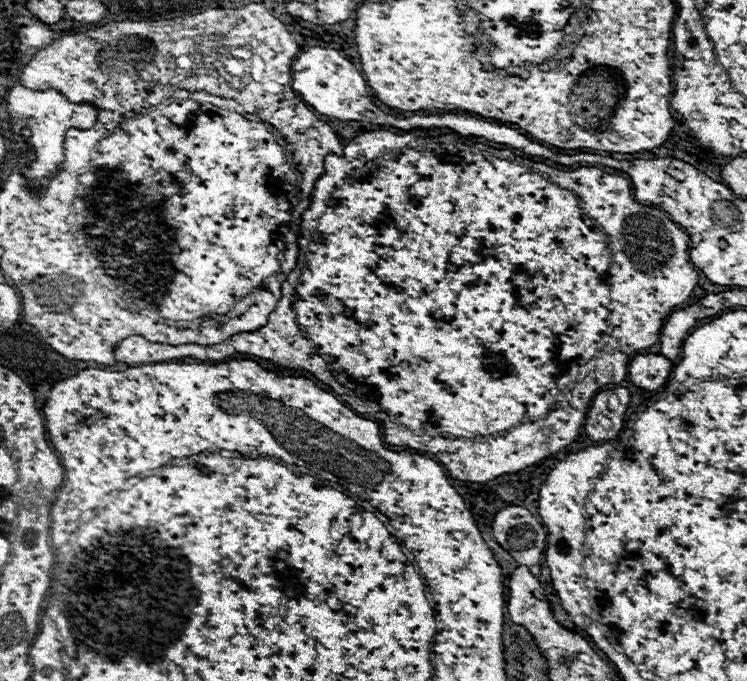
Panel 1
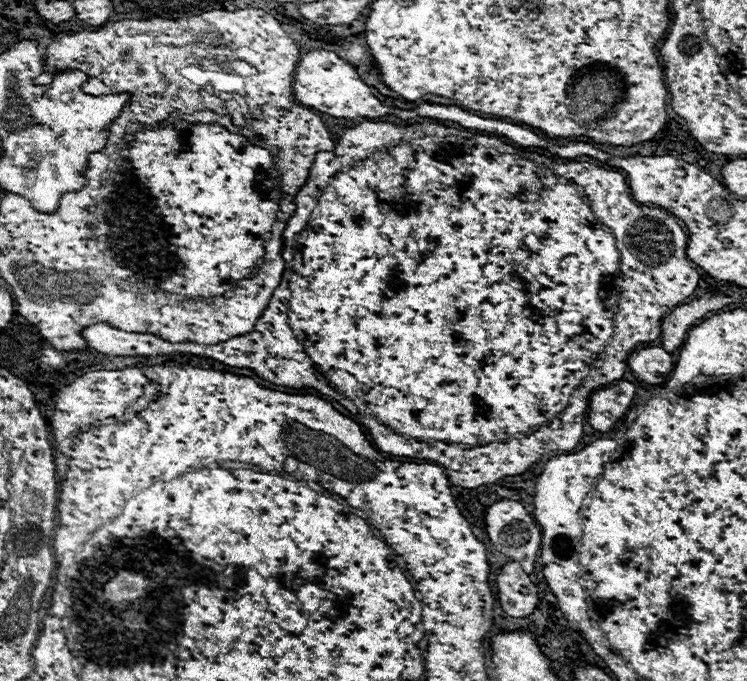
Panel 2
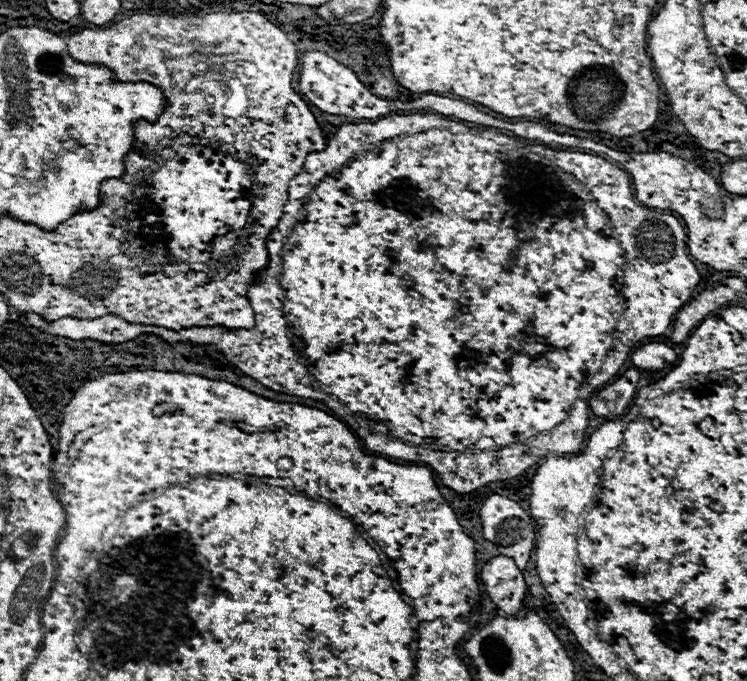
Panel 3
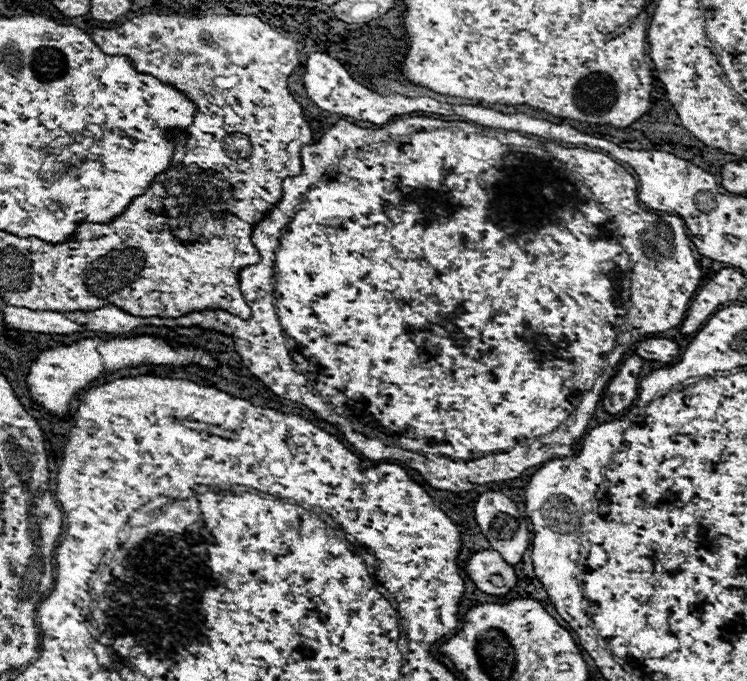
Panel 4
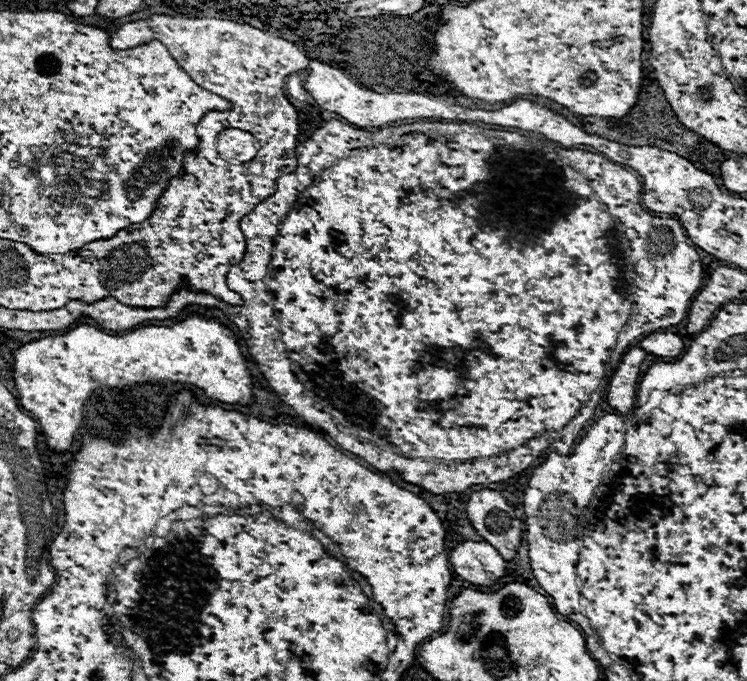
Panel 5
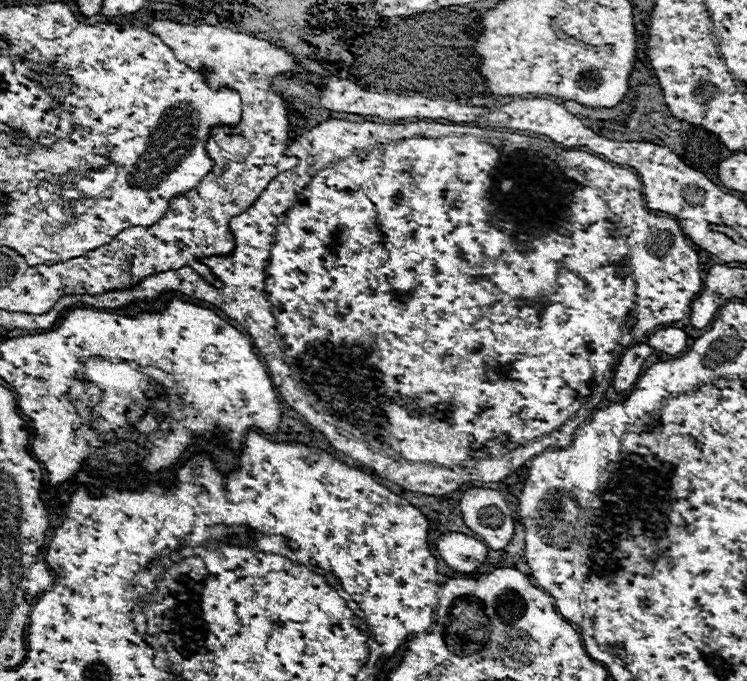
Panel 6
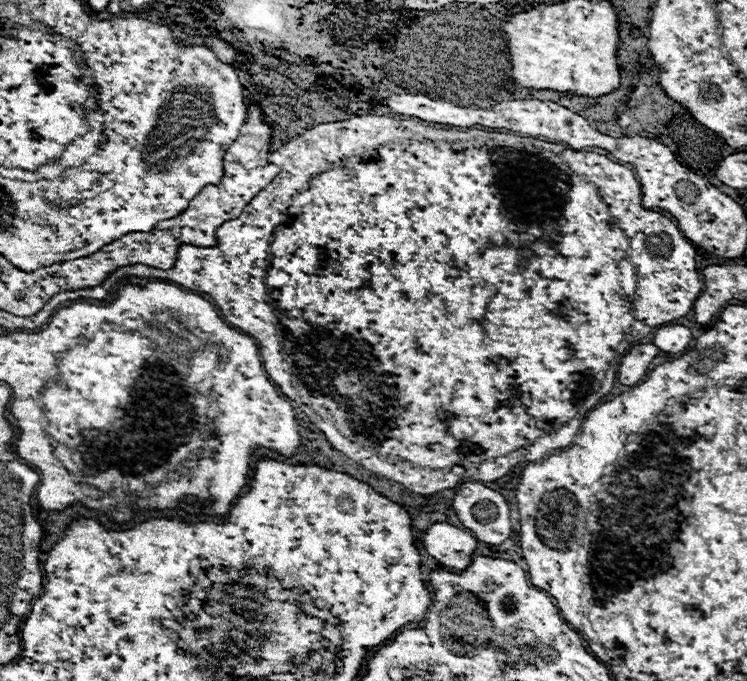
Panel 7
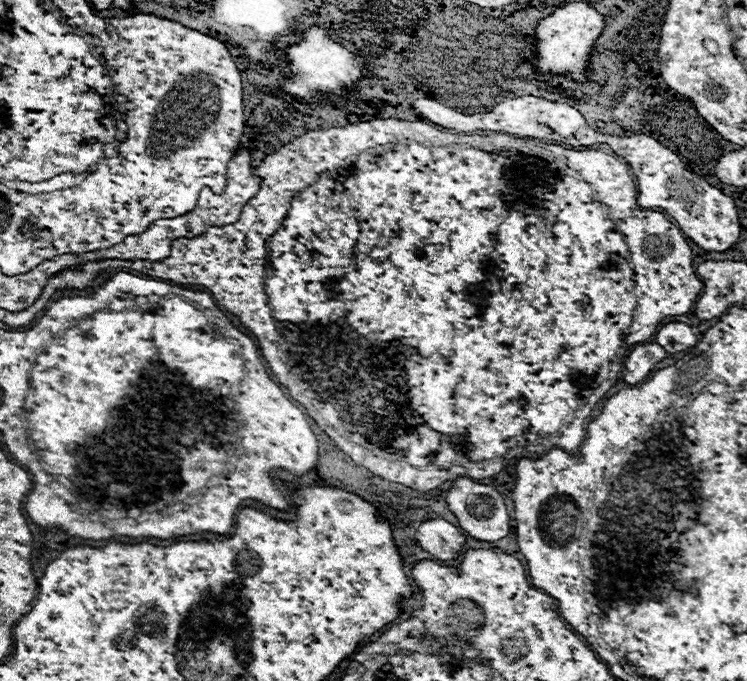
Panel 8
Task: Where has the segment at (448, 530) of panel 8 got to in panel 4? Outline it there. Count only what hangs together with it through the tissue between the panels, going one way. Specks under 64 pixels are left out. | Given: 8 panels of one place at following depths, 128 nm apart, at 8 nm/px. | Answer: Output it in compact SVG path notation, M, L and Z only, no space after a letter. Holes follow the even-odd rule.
M478 550L466 560L464 572L476 584L478 590L490 596L506 596L516 584L516 574L510 564L504 562L496 550Z

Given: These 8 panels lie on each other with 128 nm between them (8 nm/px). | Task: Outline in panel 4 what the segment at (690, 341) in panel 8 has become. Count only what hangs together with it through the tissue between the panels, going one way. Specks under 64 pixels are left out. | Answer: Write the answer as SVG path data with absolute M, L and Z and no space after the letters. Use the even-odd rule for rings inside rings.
M648 338L636 344L634 350L644 360L656 360L656 362L674 362L680 356L680 348L674 340L668 338Z

